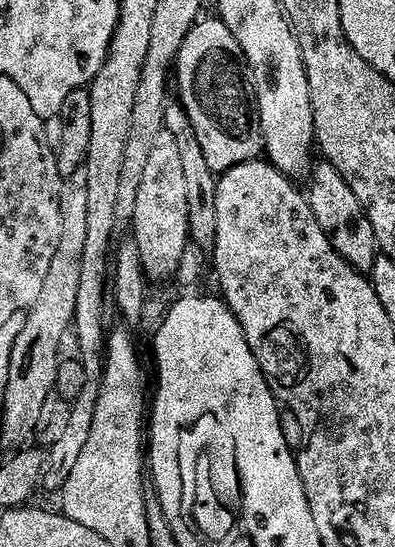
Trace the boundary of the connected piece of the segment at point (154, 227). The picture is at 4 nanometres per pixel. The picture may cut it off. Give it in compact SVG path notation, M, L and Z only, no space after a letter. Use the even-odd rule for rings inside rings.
M164 132L159 139L155 139L147 171L143 171L143 183L139 183L131 228L131 237L139 245L148 280L155 283L165 281L168 277L176 278L183 263L183 255L191 248L191 238L186 176L174 134Z

